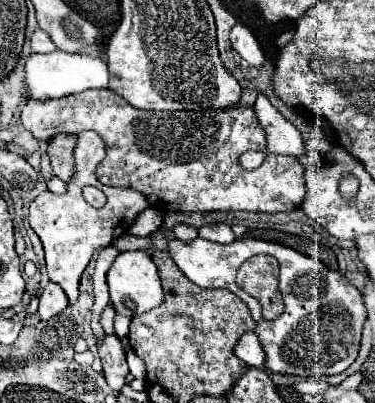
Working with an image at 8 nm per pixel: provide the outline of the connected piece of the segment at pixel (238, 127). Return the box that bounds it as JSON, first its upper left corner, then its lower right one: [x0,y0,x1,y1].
[22,90,306,212]

